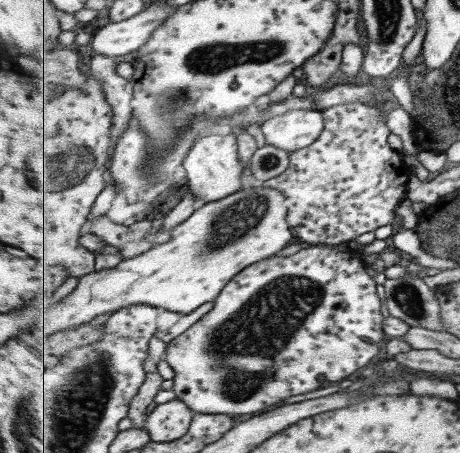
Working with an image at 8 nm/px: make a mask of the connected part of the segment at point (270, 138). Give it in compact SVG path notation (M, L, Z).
M299 109L271 116L262 125L267 145L289 152L311 146L325 130L325 117L317 109Z

